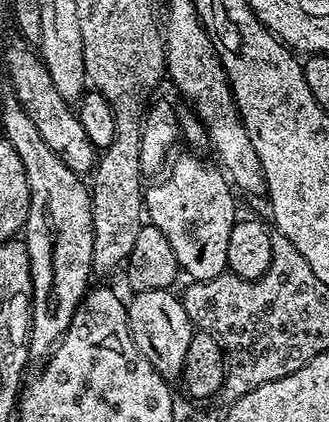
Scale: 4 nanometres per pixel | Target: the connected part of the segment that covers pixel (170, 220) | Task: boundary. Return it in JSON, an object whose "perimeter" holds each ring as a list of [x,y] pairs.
{"perimeter":[[[177,154],[163,178],[156,181],[161,183],[145,190],[144,210],[147,222],[162,229],[166,241],[170,241],[170,249],[178,261],[180,271],[188,274],[189,280],[207,285],[209,281],[220,279],[228,271],[226,248],[230,242],[230,229],[237,221],[238,212],[236,199],[232,196],[234,188],[219,166],[199,159],[196,156],[199,154],[188,154],[192,155]]]}

